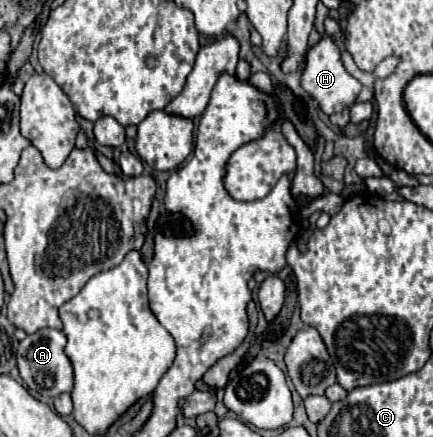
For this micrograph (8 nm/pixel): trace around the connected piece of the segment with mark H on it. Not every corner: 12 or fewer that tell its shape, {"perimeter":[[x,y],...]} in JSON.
{"perimeter":[[334,18],[308,50],[302,88],[324,114],[352,106],[362,84],[340,60]]}

